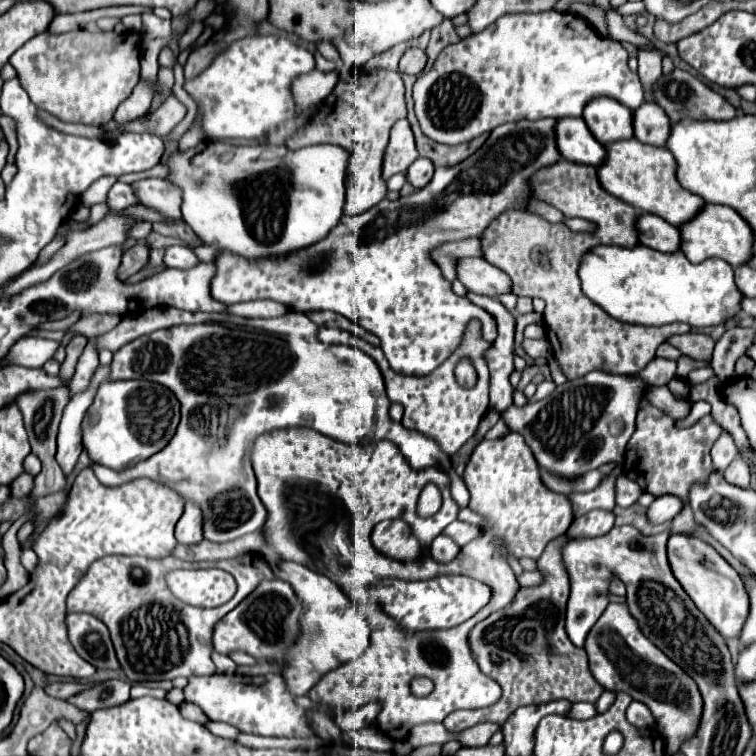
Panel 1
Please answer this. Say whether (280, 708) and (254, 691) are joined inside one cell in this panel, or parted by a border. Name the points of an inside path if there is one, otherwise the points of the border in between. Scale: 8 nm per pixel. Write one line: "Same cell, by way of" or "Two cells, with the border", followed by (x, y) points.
Same cell, by way of (266, 704)

